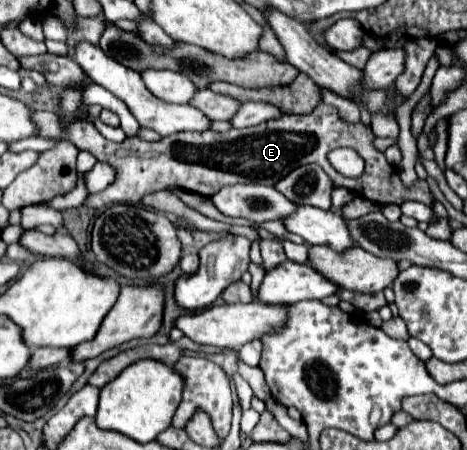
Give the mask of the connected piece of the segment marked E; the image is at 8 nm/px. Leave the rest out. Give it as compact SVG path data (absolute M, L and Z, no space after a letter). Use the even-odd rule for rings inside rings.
M317 105L309 115L283 115L247 129L229 129L225 133L215 131L183 131L163 137L161 141L143 141L139 137L127 137L121 143L107 141L93 122L79 118L63 127L57 113L49 111L31 111L31 121L37 127L39 137L49 139L65 138L79 150L95 155L99 161L105 161L115 167L117 179L111 187L101 193L89 195L87 205L93 209L103 209L113 203L137 205L147 193L161 191L167 187L181 187L205 197L215 195L225 185L235 183L265 183L275 185L279 179L289 175L299 165L319 163L329 175L333 187L353 189L357 195L375 201L379 205L405 201L419 201L427 207L433 207L435 197L429 191L427 181L417 181L413 187L405 187L397 175L397 167L389 165L385 155L375 149L375 135L371 127L359 123L347 123L339 117L337 107ZM337 147L351 147L365 159L365 173L357 179L349 179L331 169L327 153Z

